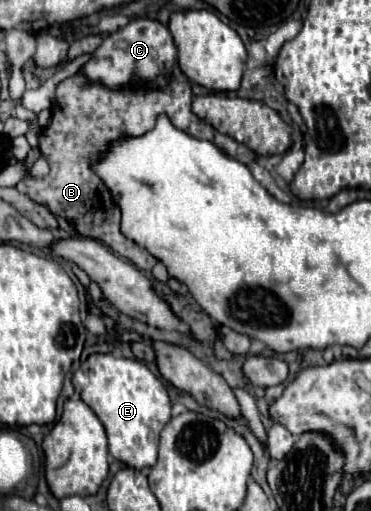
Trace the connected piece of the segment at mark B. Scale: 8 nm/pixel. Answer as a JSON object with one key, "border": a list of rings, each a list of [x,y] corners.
{"border":[[[81,72],[67,78],[57,86],[57,98],[53,104],[53,120],[47,128],[39,134],[39,150],[43,158],[49,162],[49,176],[39,180],[23,180],[17,184],[17,190],[27,194],[33,202],[47,206],[55,216],[61,216],[69,220],[79,234],[85,238],[93,238],[103,242],[105,246],[113,248],[115,254],[127,258],[133,262],[139,270],[151,270],[157,264],[157,258],[153,258],[145,248],[129,240],[119,230],[119,206],[111,200],[111,194],[103,180],[91,170],[91,164],[99,160],[103,152],[109,150],[109,146],[123,138],[123,136],[143,136],[155,126],[155,120],[159,114],[167,114],[171,124],[183,132],[187,132],[193,138],[199,140],[211,140],[215,146],[219,146],[227,156],[249,164],[257,156],[245,146],[237,144],[233,138],[219,134],[213,126],[205,124],[191,112],[191,82],[185,76],[171,78],[169,86],[165,90],[109,90],[101,84],[89,84]]]}

